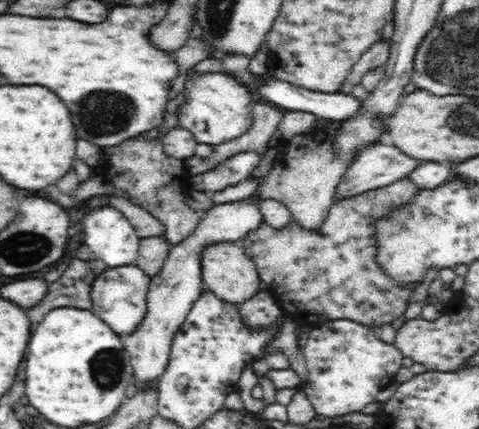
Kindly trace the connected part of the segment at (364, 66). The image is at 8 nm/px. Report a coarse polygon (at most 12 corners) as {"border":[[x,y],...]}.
{"border":[[378,41],[355,64],[338,88],[341,94],[361,82],[366,72],[385,65],[391,41]]}

